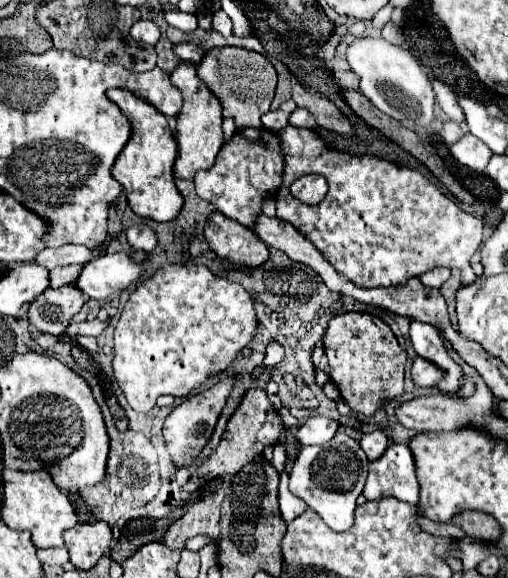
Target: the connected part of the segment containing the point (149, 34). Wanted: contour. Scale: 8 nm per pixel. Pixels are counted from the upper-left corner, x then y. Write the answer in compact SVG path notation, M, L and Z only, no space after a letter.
M140 19L138 23L134 23L134 27L130 29L130 35L138 41L138 43L146 43L146 45L156 45L160 39L160 29L154 21L150 19Z

